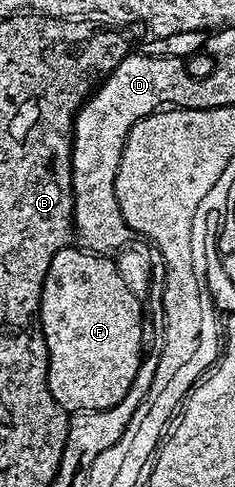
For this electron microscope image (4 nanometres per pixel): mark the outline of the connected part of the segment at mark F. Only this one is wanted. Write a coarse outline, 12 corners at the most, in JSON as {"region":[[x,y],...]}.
{"region":[[52,254],[38,302],[51,397],[105,410],[143,364],[114,260]]}

